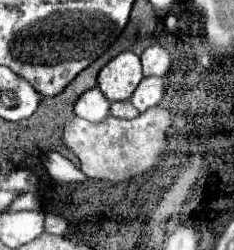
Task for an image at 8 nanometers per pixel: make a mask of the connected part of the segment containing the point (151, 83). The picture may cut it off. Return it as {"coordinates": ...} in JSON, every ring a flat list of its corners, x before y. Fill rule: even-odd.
{"coordinates":[[150,76,138,84,130,100,140,112,144,112,150,106,156,106,162,100,162,96,164,96,164,80,158,76]]}

